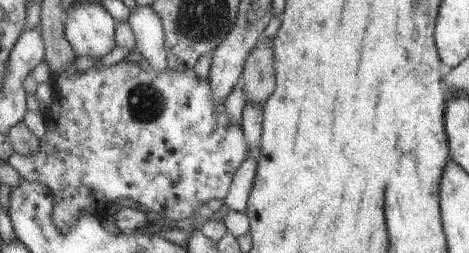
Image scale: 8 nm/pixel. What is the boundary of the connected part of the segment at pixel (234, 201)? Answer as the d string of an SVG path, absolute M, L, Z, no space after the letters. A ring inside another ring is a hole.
M247 157L233 173L226 197L223 199L228 210L245 213L256 168L257 158Z

